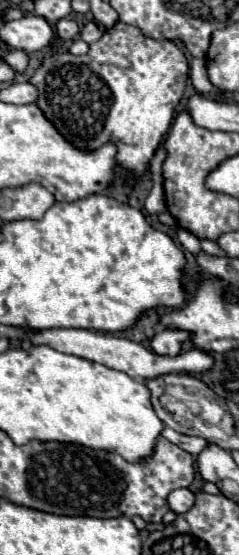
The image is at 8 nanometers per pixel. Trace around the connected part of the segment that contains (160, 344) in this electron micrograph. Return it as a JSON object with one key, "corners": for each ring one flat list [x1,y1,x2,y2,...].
{"corners":[[164,329,152,339,152,351,158,355,178,355,188,337,190,333,184,329]]}

